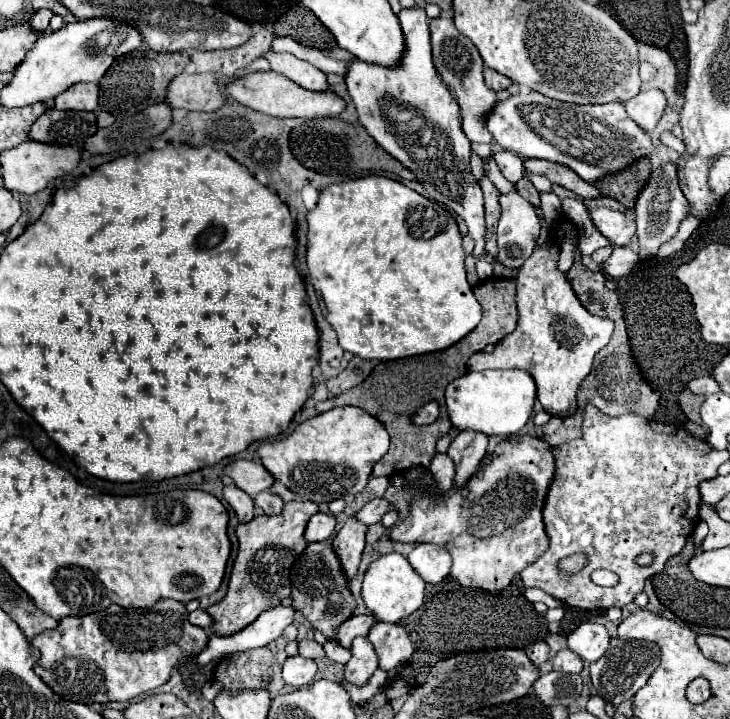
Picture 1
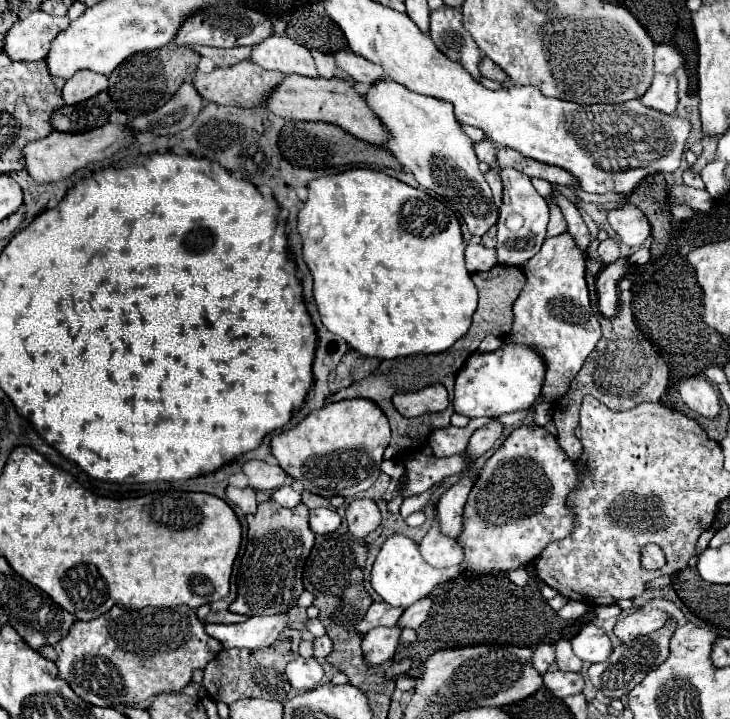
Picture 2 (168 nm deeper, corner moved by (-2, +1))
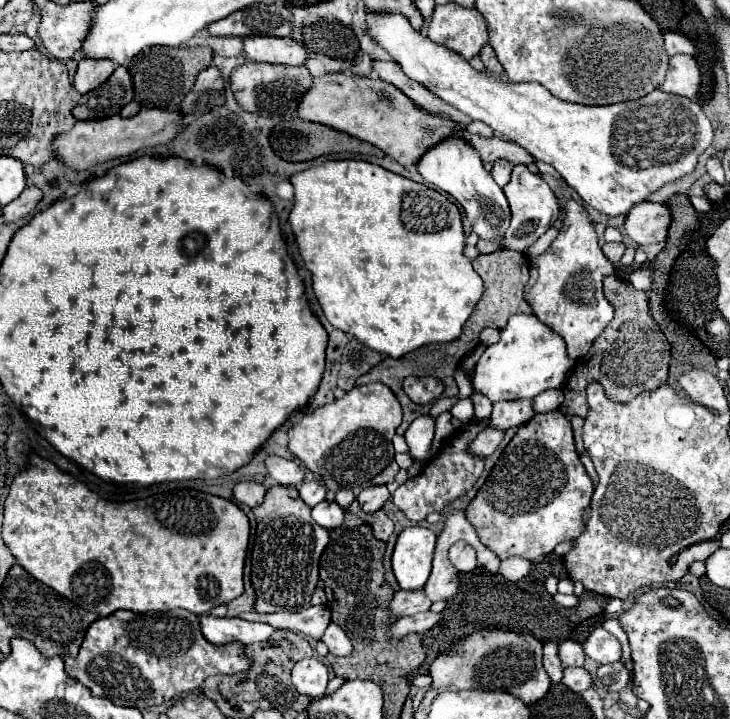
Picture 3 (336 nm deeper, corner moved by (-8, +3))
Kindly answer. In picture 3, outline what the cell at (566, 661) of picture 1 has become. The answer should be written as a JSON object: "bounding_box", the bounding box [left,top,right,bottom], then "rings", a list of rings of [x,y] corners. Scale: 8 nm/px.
{"bounding_box":[560,640,584,666],"rings":[[[564,640],[560,644],[560,660],[564,666],[584,666],[584,650],[576,640]]]}

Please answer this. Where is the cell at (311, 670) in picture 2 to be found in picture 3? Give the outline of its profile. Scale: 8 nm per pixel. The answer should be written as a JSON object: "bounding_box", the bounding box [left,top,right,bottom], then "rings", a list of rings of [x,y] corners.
{"bounding_box":[292,658,328,698],"rings":[[[304,658],[292,668],[292,684],[300,694],[320,698],[326,694],[328,668],[318,658]]]}

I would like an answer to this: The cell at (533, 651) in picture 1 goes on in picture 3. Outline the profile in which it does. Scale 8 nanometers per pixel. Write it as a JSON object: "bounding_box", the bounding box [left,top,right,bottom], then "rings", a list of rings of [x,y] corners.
{"bounding_box":[544,642,562,684],"rings":[[[554,642],[544,644],[544,670],[548,672],[548,676],[554,684],[558,684],[562,680],[562,662],[558,656],[558,646]]]}

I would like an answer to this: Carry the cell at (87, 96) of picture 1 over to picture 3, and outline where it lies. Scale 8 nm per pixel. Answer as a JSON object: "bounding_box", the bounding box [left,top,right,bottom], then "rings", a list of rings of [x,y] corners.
{"bounding_box":[74,60,116,94],"rings":[[[80,60],[76,76],[74,76],[76,92],[86,94],[98,88],[110,78],[114,70],[116,70],[116,64],[112,64],[110,60]]]}

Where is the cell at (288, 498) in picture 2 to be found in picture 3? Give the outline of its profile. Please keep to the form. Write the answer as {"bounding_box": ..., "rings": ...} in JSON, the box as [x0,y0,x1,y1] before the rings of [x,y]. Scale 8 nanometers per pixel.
{"bounding_box":[296,482,326,508],"rings":[[[302,482],[296,490],[298,490],[302,502],[308,504],[310,508],[316,506],[318,502],[322,502],[322,500],[326,498],[326,490],[324,490],[324,486],[320,486],[318,482]]]}

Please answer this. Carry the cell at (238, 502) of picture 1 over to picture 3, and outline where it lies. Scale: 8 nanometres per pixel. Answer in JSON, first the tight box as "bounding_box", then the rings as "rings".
{"bounding_box":[234,480,266,508],"rings":[[[244,480],[234,486],[234,498],[250,508],[260,506],[260,502],[264,500],[264,494],[266,494],[266,488],[258,482],[252,482],[252,480]]]}

